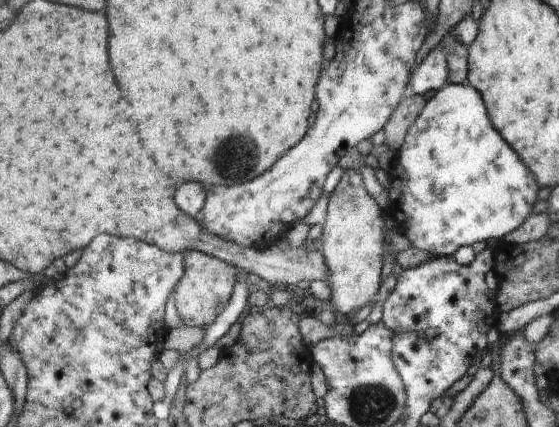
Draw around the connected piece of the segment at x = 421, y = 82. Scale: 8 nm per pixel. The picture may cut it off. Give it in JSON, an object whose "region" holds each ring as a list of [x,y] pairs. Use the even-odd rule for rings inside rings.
{"region":[[[437,46],[430,51],[424,60],[414,69],[409,84],[411,94],[422,95],[427,91],[439,91],[448,83],[448,63],[444,49]]]}

